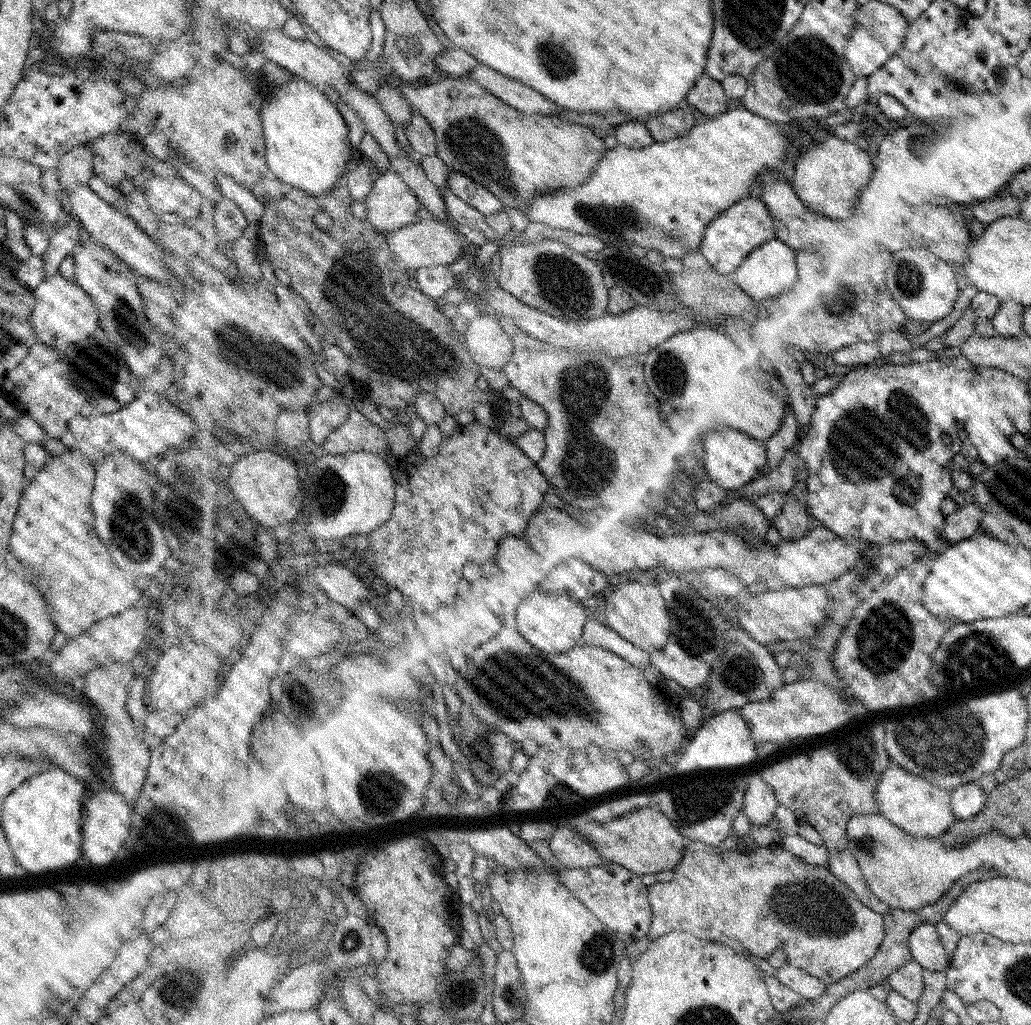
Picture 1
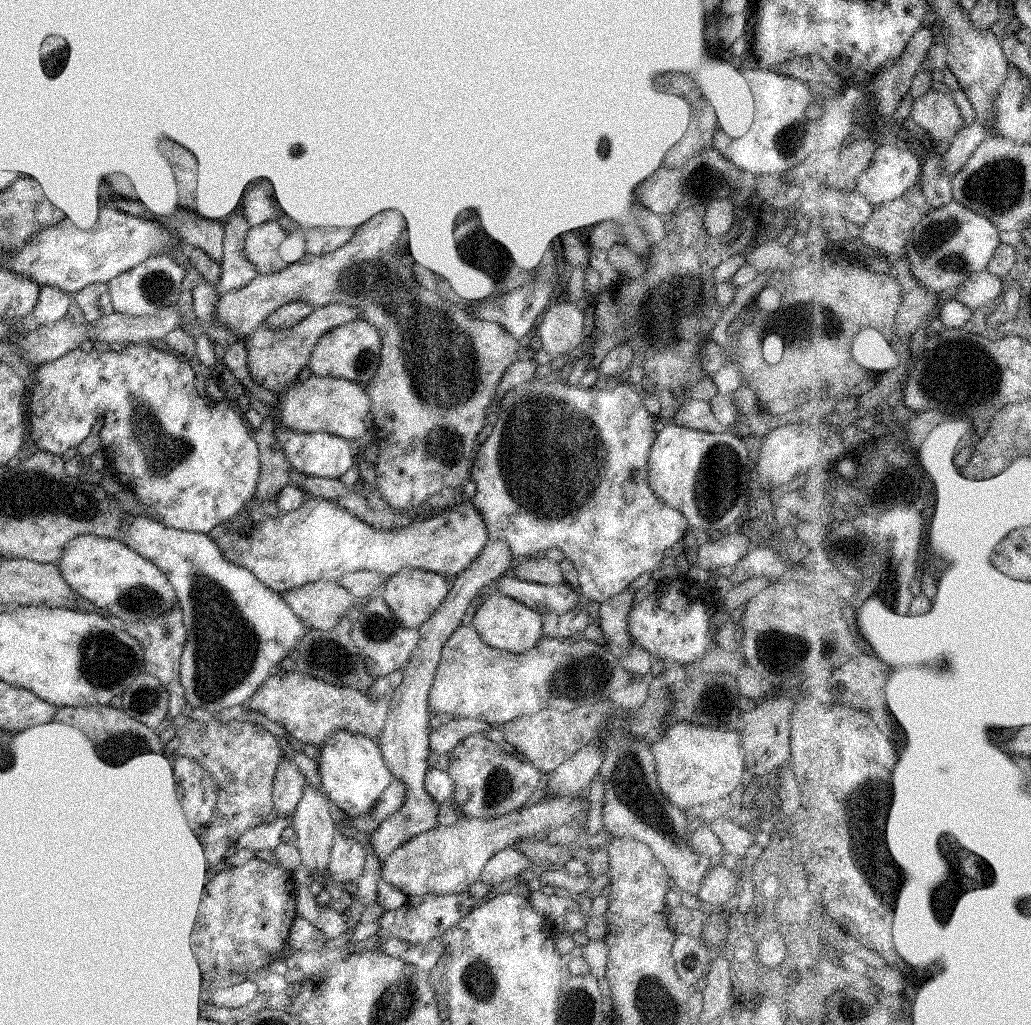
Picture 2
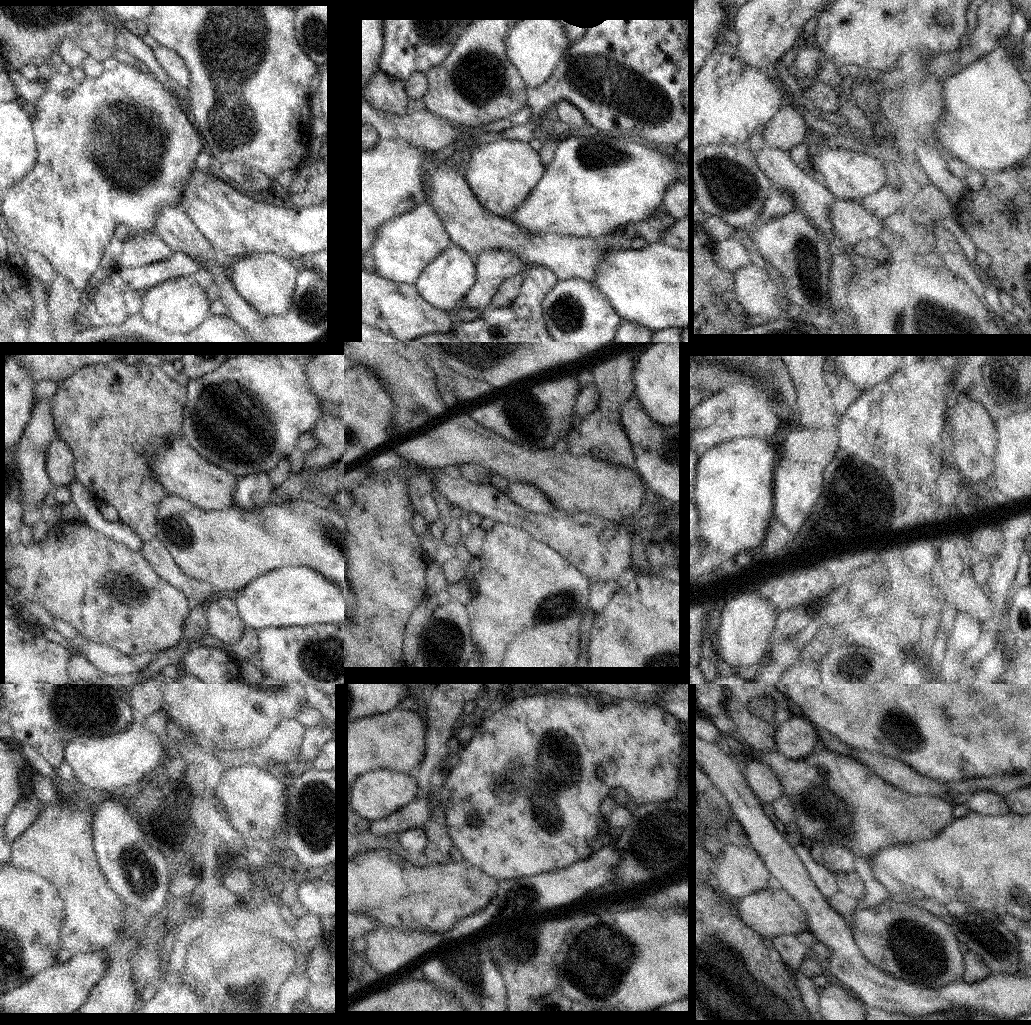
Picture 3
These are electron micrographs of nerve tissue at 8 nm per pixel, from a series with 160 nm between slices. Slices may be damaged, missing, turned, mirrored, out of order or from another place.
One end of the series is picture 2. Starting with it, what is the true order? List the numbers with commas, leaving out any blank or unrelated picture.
2, 3, 1

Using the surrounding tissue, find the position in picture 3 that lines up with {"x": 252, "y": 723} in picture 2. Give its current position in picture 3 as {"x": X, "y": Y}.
{"x": 86, "y": 369}

